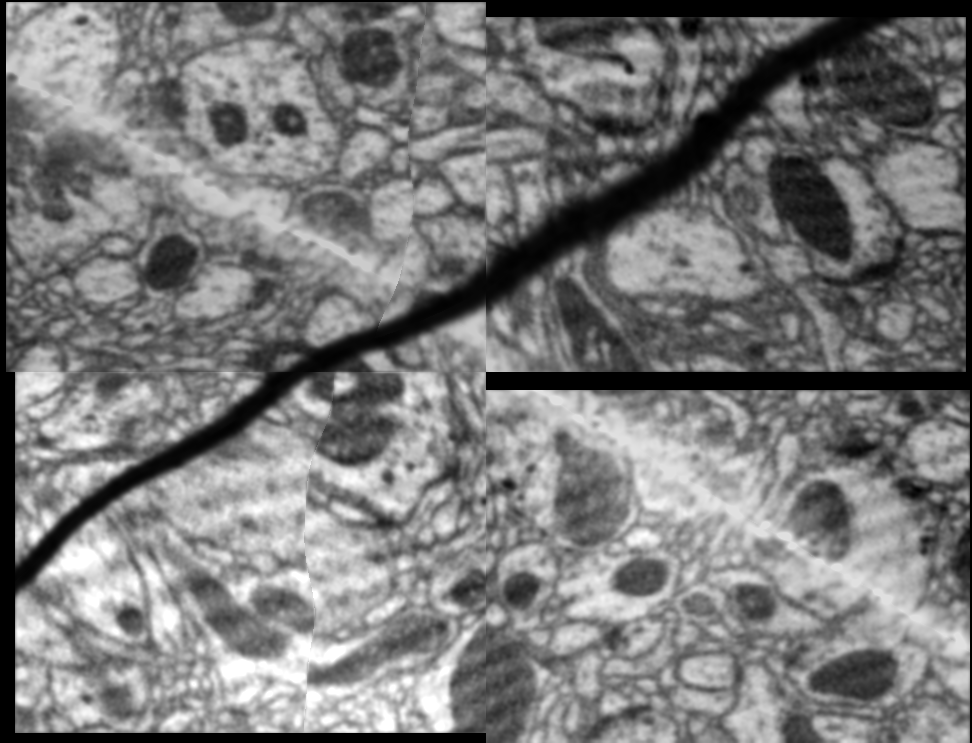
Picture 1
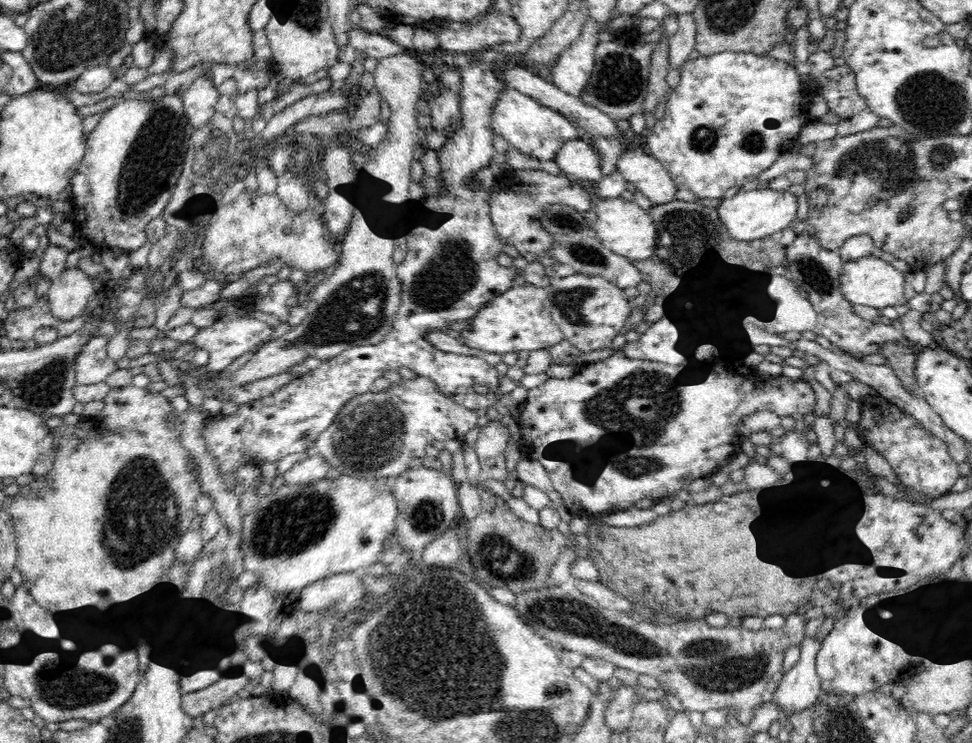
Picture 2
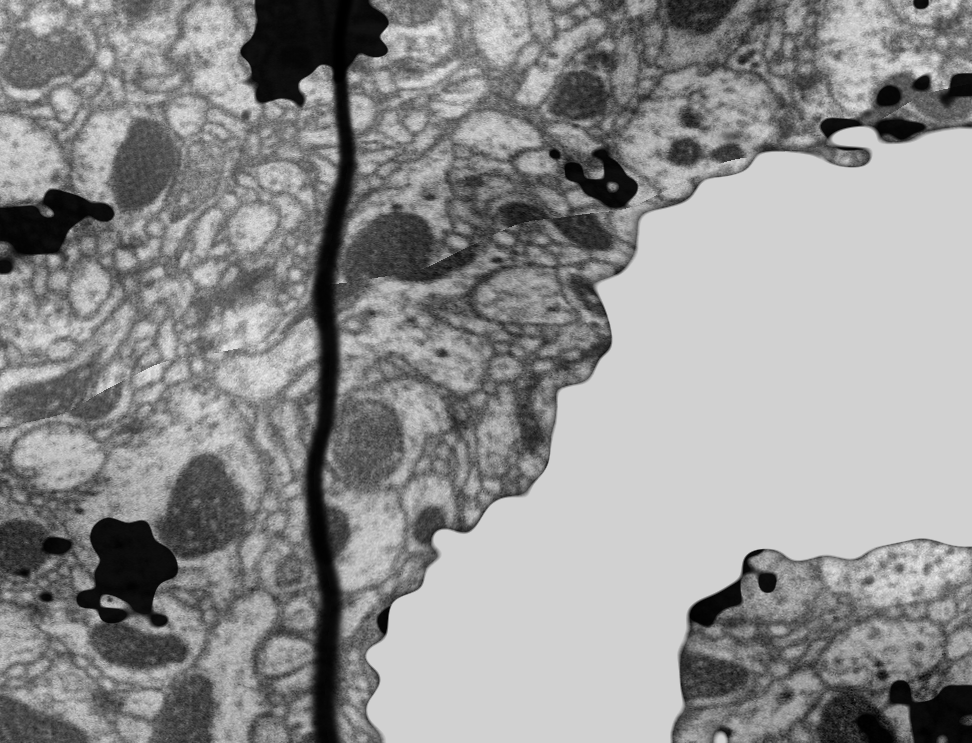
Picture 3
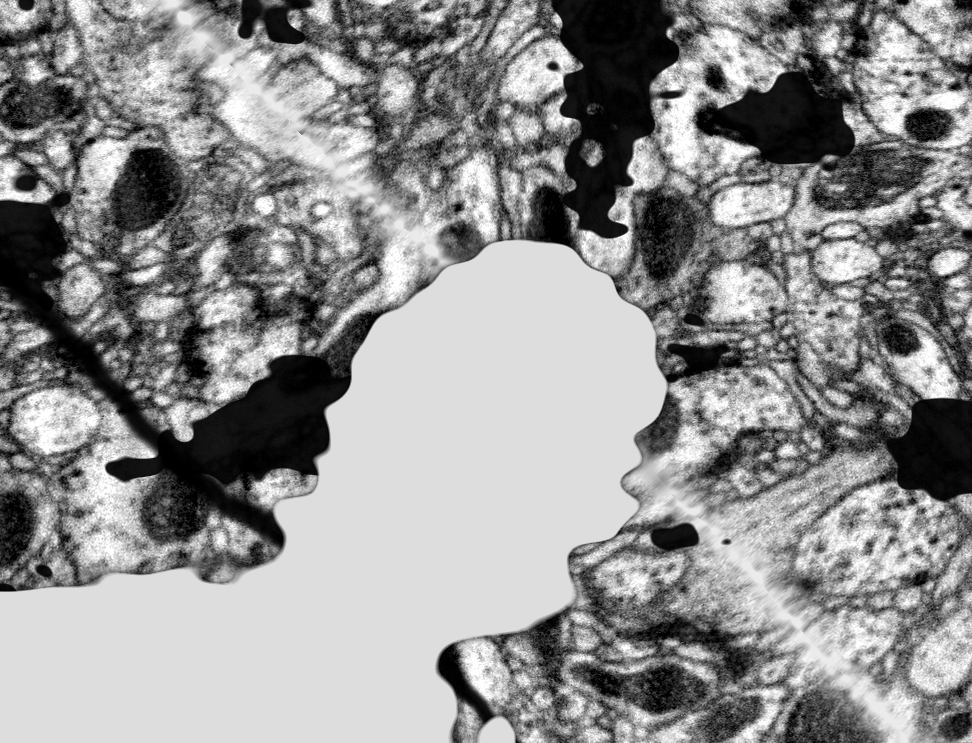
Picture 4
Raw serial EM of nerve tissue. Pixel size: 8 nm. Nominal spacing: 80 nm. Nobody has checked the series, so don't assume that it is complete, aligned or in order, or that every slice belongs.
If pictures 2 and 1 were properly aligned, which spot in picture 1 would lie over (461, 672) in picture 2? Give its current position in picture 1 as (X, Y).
(484, 691)

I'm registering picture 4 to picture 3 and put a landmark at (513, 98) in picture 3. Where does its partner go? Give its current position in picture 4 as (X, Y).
(550, 27)

